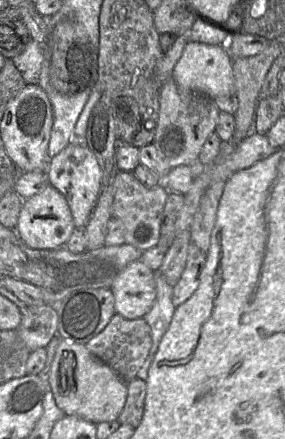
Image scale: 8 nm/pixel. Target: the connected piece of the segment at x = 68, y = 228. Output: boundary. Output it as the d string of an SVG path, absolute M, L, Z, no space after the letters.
M47 186L40 193L23 200L16 233L28 248L36 250L58 249L65 246L75 229L69 205L65 197L54 187Z

